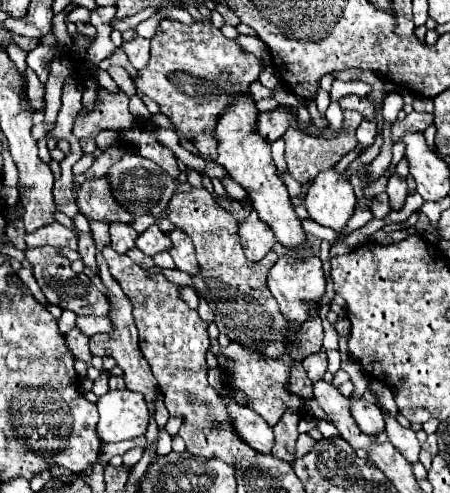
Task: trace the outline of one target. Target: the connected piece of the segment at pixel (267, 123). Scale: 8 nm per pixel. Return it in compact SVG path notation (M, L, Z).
M279 107L279 109L273 109L273 111L261 113L257 117L257 125L255 127L257 127L257 133L265 141L273 143L275 139L279 139L287 131L287 127L299 129L299 123L297 123L297 117L291 111Z

